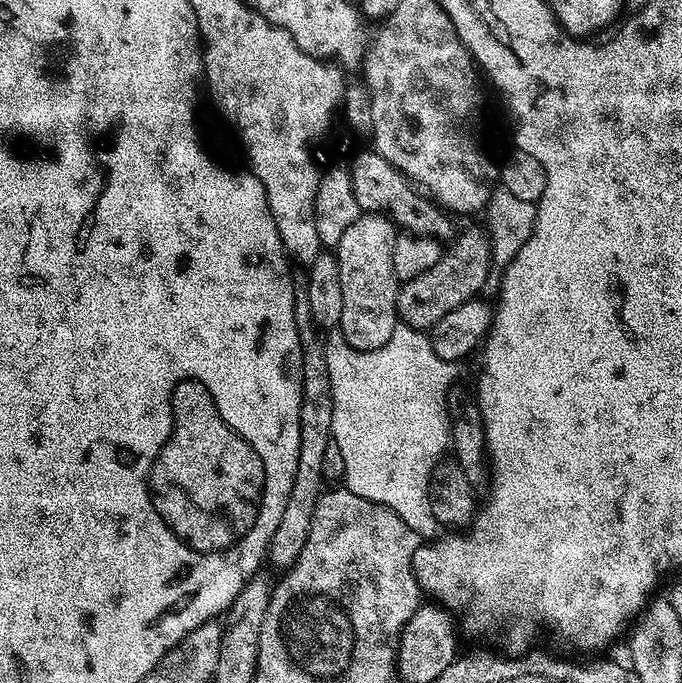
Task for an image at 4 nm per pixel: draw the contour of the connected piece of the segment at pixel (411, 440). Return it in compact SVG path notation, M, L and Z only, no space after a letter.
M403 322L397 323L384 346L369 352L352 348L339 330L327 333L324 348L333 396L331 441L338 444L345 463L343 487L358 494L358 498L366 498L394 510L394 514L398 514L398 518L402 518L402 522L406 522L406 526L421 538L435 537L438 525L430 506L428 486L432 483L432 472L445 459L452 442L448 392L454 387L455 380L452 379L456 376L457 365L434 354L427 331L411 328Z

